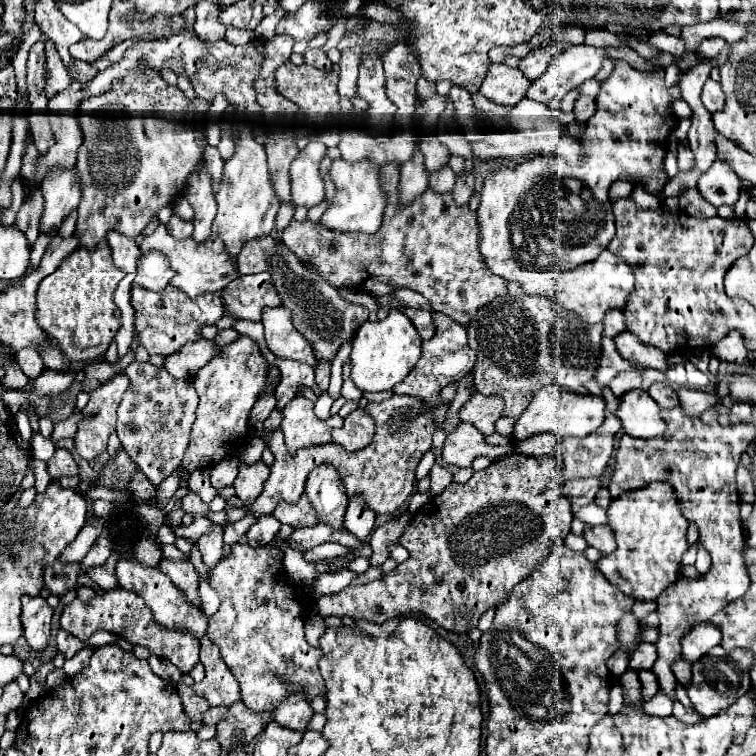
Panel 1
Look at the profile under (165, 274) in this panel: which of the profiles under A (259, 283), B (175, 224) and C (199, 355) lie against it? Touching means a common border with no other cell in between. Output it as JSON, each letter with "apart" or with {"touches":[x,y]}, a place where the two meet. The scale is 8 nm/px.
{"A":"apart","B":"apart","C":"apart"}

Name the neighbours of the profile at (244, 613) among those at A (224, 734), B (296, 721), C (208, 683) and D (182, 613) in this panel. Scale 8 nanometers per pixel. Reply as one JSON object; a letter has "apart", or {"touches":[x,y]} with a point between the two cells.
{"A":{"touches":[253,709]},"B":{"touches":[288,696]},"C":{"touches":[226,665]},"D":{"touches":[207,626]}}

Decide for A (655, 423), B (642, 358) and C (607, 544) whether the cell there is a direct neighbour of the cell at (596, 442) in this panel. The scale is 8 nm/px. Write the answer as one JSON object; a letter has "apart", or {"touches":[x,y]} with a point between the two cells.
{"A":{"touches":[620,422]},"B":"apart","C":"apart"}

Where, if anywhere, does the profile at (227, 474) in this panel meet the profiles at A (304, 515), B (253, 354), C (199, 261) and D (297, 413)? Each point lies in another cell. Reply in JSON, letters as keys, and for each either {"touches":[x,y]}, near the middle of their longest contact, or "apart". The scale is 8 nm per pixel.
{"A":"apart","B":{"touches":[221,460]},"C":"apart","D":"apart"}

